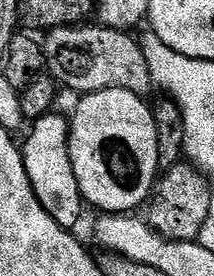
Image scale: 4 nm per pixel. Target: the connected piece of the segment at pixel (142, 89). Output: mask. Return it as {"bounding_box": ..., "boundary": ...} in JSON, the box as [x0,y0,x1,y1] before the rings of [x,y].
{"bounding_box":[43,24,154,96],"boundary":[[[99,24],[60,26],[43,35],[44,65],[61,87],[69,86],[80,96],[110,88],[148,96],[154,90],[152,73],[146,64],[146,56],[140,51],[139,41],[132,37],[131,33]]]}

